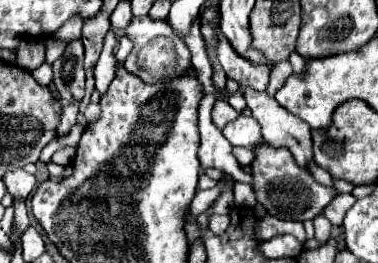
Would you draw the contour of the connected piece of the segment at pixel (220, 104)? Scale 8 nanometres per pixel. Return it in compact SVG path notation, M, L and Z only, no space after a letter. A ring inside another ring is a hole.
M217 100L217 104L213 106L213 122L217 124L217 128L223 128L227 122L235 120L239 114L231 108L231 104L227 100Z

